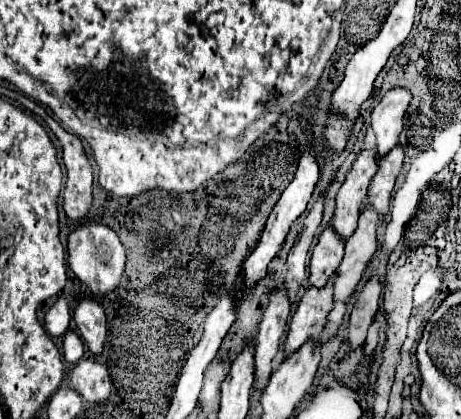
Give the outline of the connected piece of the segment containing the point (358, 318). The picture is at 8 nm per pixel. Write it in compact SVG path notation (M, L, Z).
M373 276L365 284L365 288L359 294L357 302L353 304L353 310L351 310L351 316L349 316L349 336L347 336L347 342L349 342L351 350L359 348L365 342L367 328L371 326L371 322L375 318L375 312L379 308L379 296L381 296L381 284L379 284L379 278Z

